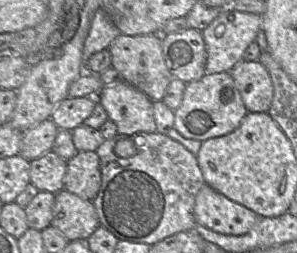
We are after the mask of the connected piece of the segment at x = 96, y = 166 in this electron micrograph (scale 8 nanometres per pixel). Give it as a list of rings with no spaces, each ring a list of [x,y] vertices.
[[[95,151],[77,152],[67,161],[64,190],[93,201],[101,187],[100,160]]]

